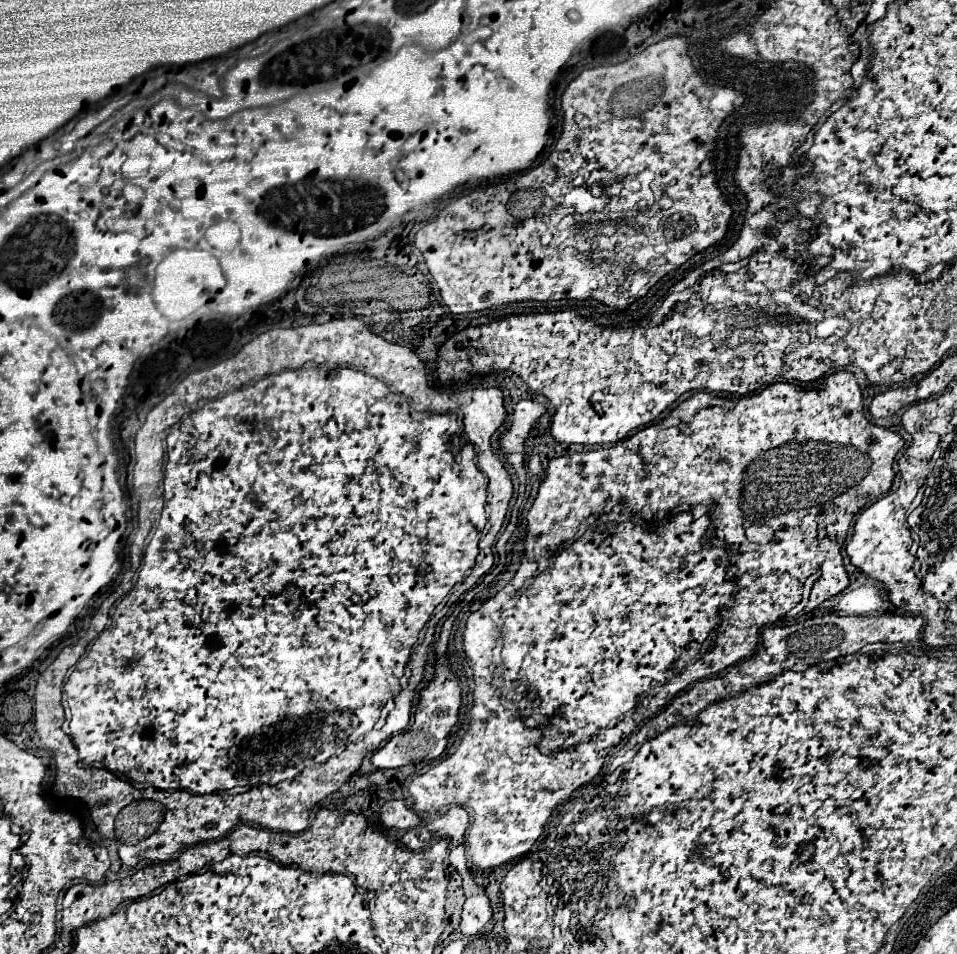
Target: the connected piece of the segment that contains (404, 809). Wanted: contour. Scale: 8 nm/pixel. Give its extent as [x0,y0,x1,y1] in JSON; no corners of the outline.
[380,800,420,828]

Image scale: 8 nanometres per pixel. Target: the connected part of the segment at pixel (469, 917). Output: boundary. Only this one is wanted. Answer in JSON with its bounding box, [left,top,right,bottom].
[460,876,492,936]

